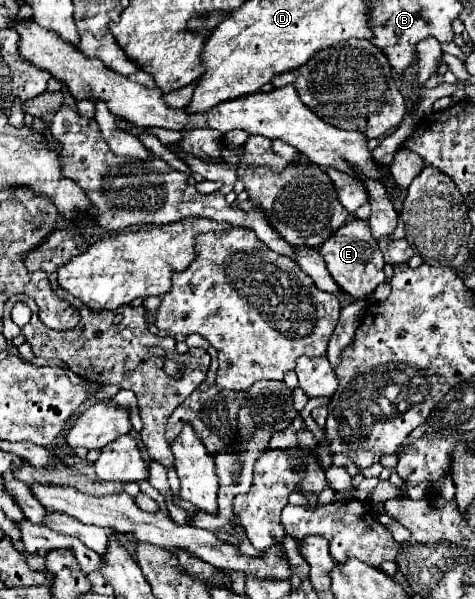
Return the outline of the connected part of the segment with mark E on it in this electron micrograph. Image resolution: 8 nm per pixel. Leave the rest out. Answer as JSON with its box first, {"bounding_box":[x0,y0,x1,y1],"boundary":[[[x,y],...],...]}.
{"bounding_box":[319,220,385,300],"boundary":[[[347,220],[331,238],[323,242],[319,252],[325,258],[327,270],[337,286],[355,300],[367,298],[381,282],[385,282],[383,252],[379,250],[377,240],[371,236],[371,228],[365,220]]]}

